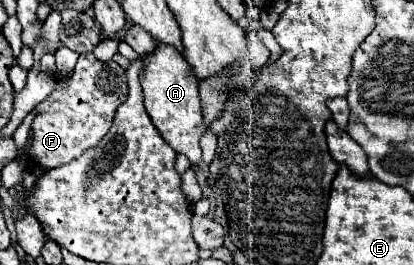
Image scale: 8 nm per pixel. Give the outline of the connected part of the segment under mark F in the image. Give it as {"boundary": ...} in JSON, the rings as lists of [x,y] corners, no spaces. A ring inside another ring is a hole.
{"boundary":[[[85,52],[79,56],[73,78],[65,82],[57,82],[57,90],[37,104],[37,116],[31,126],[31,146],[29,146],[29,156],[33,162],[41,164],[43,168],[57,168],[63,164],[69,164],[71,160],[79,158],[87,148],[93,148],[99,144],[99,140],[109,132],[113,124],[113,116],[119,104],[127,100],[127,74],[117,62],[99,62],[91,52]]]}

